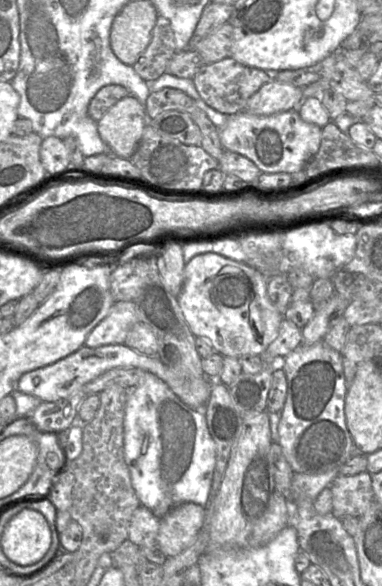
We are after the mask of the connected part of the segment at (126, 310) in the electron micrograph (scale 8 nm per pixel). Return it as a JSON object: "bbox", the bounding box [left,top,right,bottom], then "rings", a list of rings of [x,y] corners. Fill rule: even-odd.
{"bbox":[84,301,138,348],"rings":[[[120,301],[108,315],[88,334],[84,346],[96,348],[111,344],[124,344],[128,332],[138,322],[133,301]]]}

